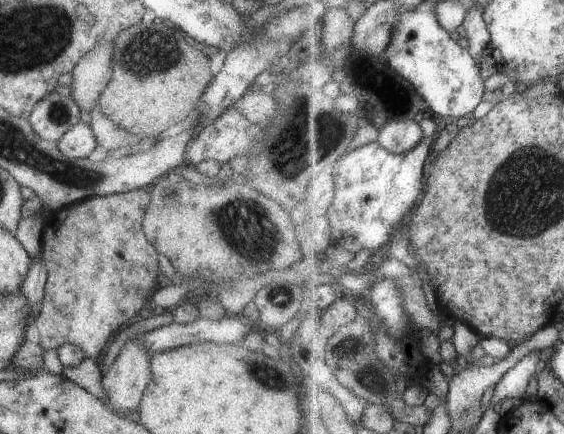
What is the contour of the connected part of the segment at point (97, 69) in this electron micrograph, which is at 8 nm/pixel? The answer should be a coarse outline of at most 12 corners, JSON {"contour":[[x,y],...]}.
{"contour":[[98,43],[71,71],[70,97],[92,111],[112,73]]}

